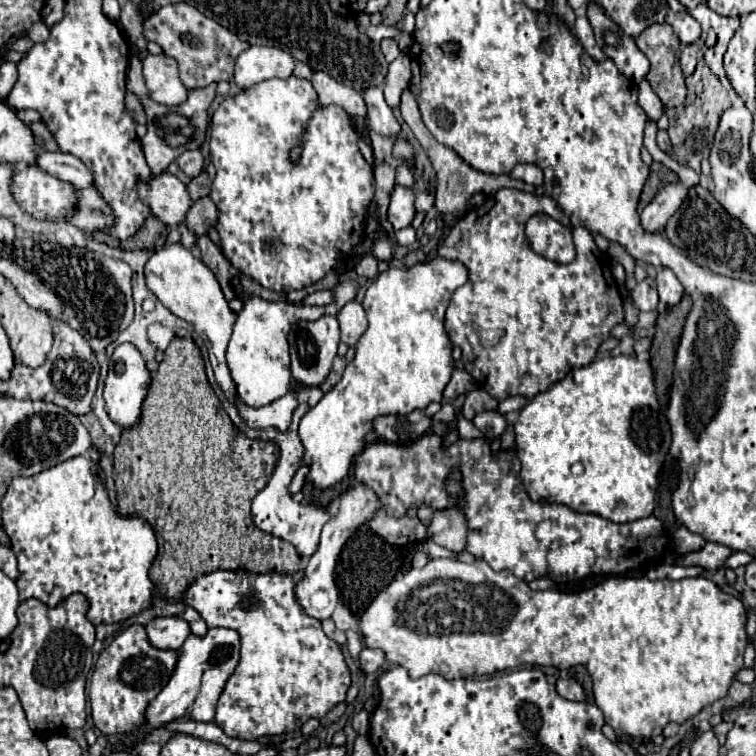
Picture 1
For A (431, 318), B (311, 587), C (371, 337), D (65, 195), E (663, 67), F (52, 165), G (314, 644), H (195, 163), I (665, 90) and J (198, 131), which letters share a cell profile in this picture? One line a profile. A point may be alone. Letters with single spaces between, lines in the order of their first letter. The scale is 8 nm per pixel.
A C
B
D
E I
F
G
H
J

